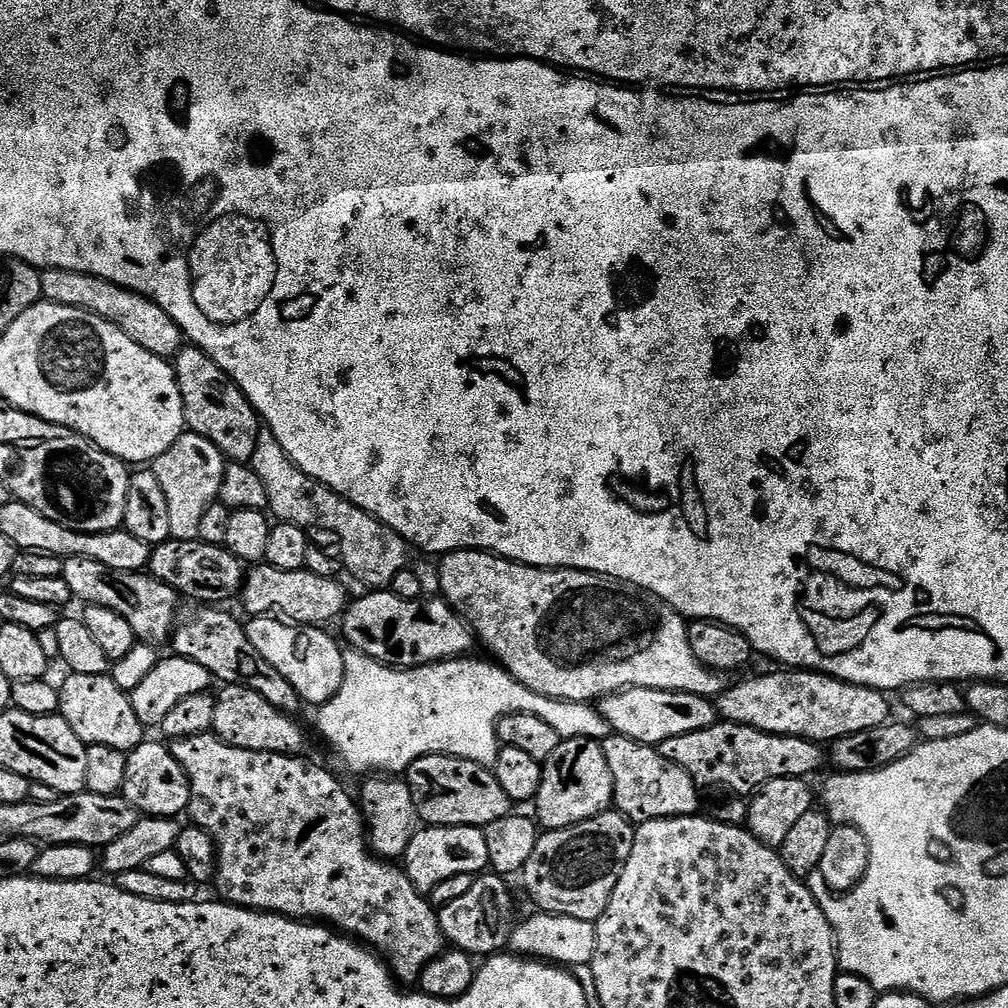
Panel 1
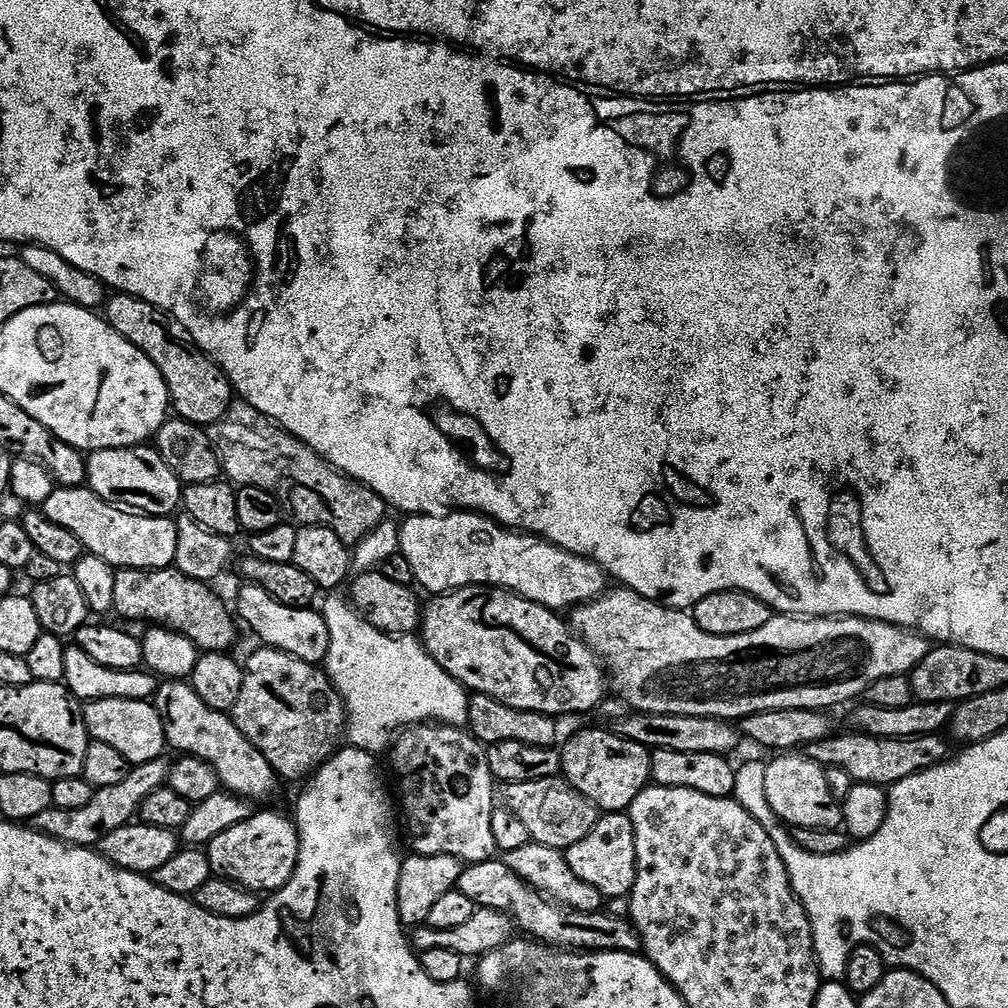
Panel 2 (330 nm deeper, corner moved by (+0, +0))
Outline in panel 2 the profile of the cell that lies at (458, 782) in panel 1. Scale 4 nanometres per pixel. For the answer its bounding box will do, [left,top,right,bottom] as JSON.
[502,776,602,850]

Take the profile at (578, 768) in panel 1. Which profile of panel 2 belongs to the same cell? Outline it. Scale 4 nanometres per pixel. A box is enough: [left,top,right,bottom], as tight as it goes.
[562,728,652,813]

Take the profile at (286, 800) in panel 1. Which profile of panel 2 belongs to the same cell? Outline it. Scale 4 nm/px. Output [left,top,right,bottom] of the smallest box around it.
[154,680,278,802]

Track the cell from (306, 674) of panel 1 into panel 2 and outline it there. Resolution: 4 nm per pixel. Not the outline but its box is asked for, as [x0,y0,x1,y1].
[234,582,330,666]

